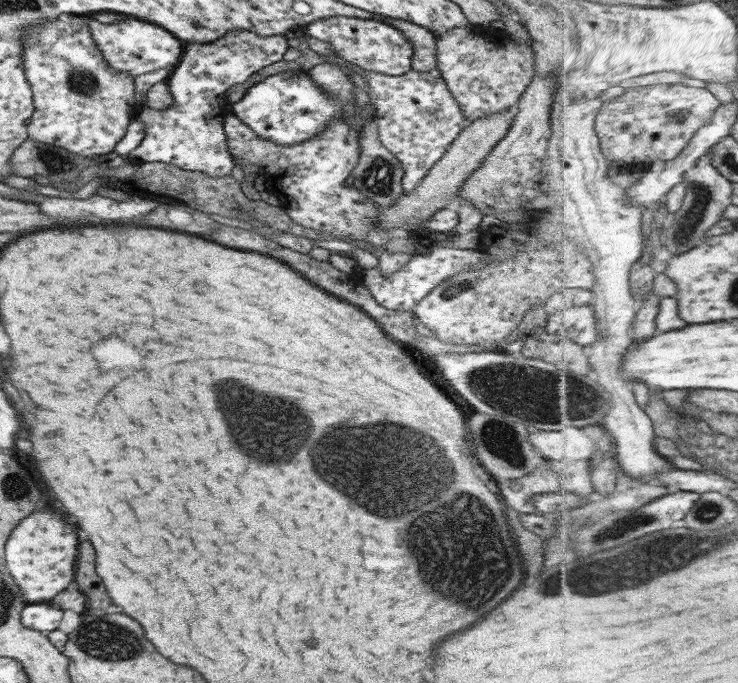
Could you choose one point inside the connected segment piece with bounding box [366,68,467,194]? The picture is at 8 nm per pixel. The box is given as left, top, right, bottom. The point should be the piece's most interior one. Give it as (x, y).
(417, 116)

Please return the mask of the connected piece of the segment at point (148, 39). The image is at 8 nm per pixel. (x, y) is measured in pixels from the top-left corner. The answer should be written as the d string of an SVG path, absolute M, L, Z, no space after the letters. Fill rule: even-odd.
M85 20L90 26L92 38L108 63L114 70L129 73L132 77L138 77L148 72L156 72L160 68L168 68L174 62L178 62L182 54L182 44L173 34L166 32L165 28L140 22L140 20L120 20L120 22L96 22Z

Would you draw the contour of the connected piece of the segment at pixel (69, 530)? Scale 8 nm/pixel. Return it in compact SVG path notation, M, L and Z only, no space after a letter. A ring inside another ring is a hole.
M52 510L30 514L10 534L6 546L6 568L14 582L30 602L49 602L74 580L74 562L78 554L78 538L74 528Z

